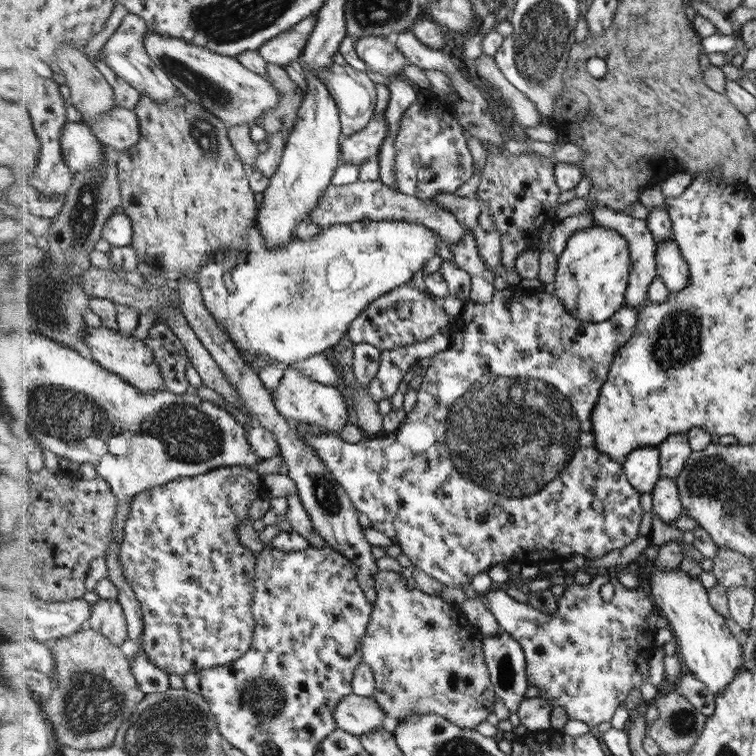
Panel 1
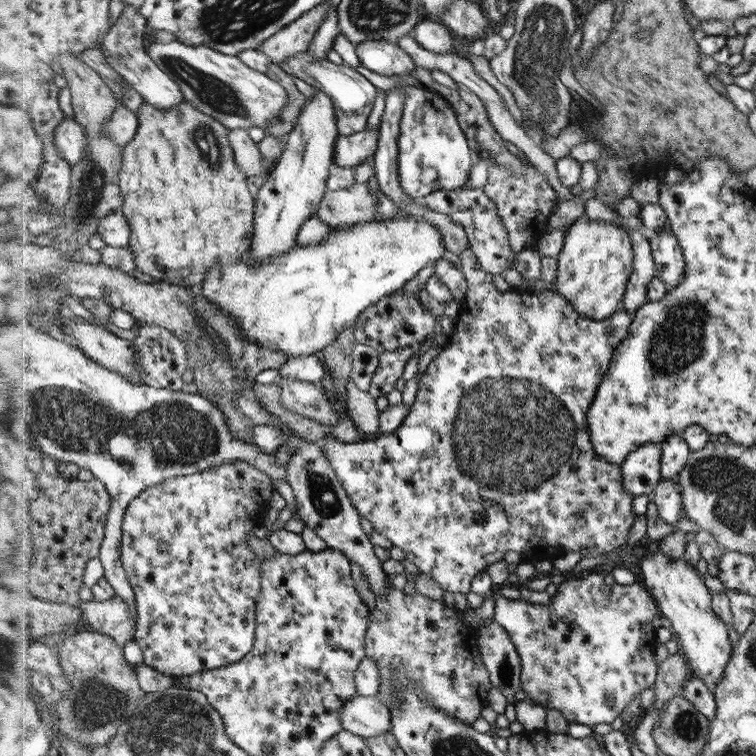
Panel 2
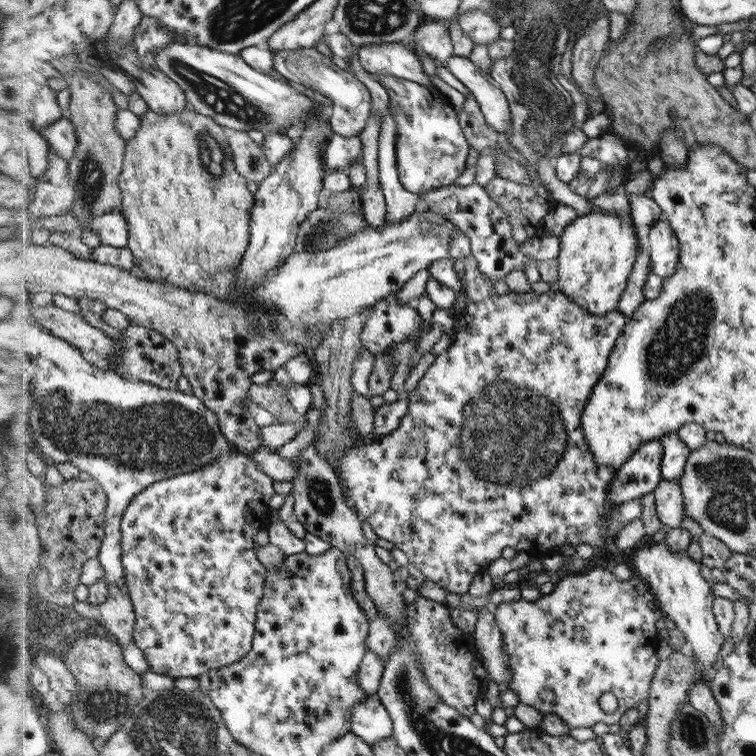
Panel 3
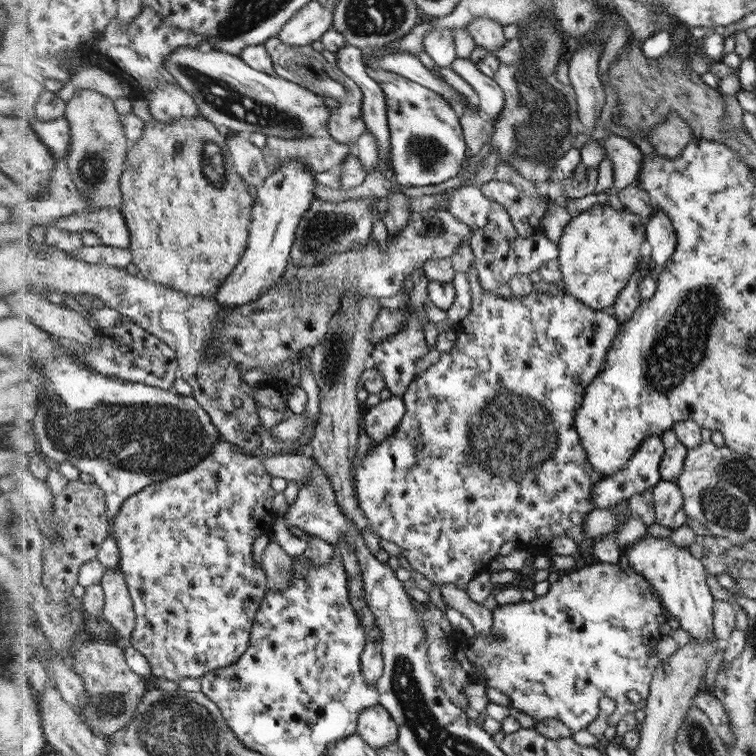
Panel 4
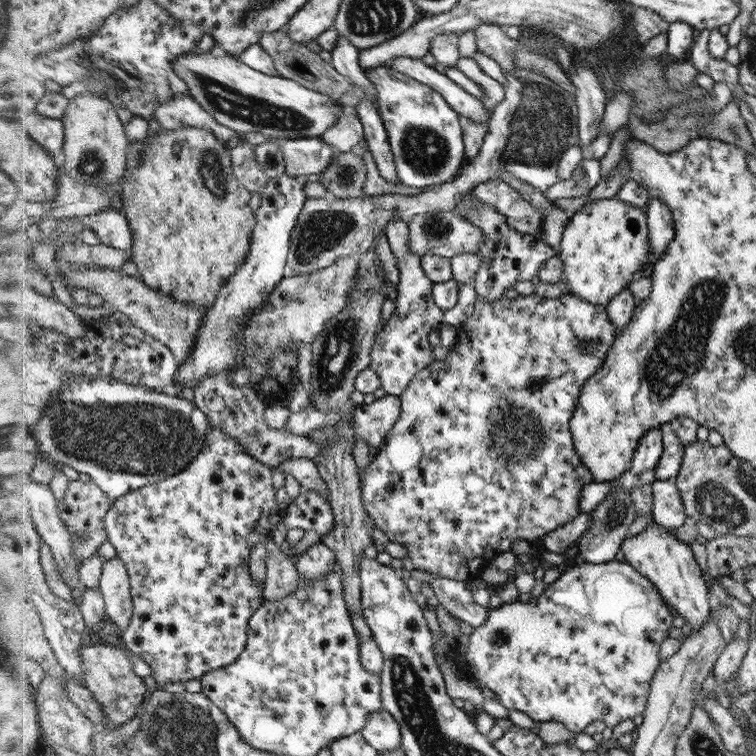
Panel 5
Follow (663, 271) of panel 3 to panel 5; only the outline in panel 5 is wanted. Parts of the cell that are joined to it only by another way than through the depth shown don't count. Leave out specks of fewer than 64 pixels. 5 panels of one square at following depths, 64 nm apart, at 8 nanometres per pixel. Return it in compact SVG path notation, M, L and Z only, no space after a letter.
M652 199L646 208L651 253L662 258L669 243L675 240L676 231L670 210L660 200Z

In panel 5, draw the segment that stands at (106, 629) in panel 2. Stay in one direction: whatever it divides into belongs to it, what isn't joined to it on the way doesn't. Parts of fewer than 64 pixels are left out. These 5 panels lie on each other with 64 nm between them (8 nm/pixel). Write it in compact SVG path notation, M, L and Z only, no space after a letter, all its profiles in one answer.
M120 556L105 562L101 590L107 602L109 618L125 632L132 624L135 608L130 570Z

